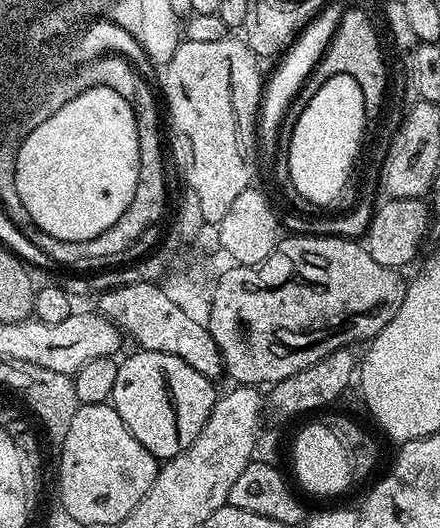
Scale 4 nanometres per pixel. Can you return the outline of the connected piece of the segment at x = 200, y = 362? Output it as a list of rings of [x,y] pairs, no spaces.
[[[158,282],[138,283],[128,287],[118,287],[115,291],[104,291],[98,296],[98,314],[110,319],[116,327],[127,331],[139,342],[144,351],[160,351],[173,357],[181,357],[189,369],[197,369],[201,377],[212,381],[224,378],[221,349],[217,349],[217,341],[213,341],[211,331],[206,324],[194,322],[188,318],[174,301],[169,301],[164,288]]]

